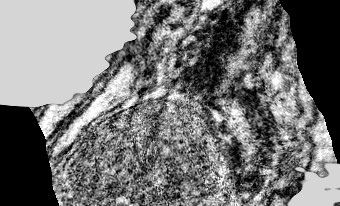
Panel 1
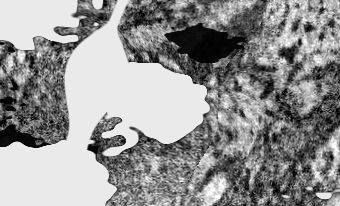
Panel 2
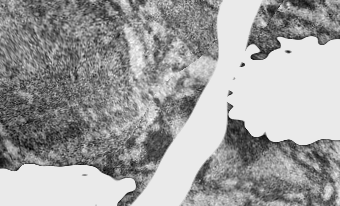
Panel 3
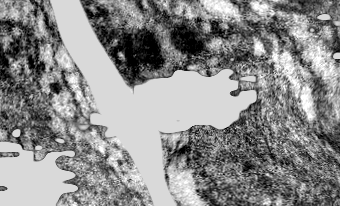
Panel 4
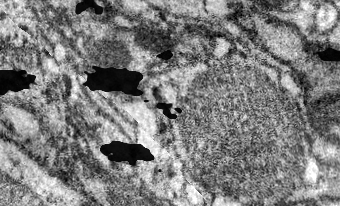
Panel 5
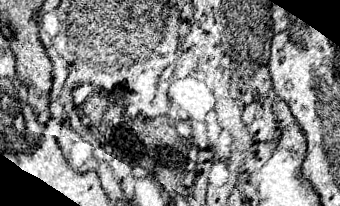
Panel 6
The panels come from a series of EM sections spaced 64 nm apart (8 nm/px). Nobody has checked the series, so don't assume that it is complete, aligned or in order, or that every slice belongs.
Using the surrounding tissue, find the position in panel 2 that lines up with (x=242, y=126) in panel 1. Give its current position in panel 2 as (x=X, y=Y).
(x=137, y=33)

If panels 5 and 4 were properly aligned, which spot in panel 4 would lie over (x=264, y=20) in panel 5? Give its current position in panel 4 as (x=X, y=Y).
(x=302, y=28)

